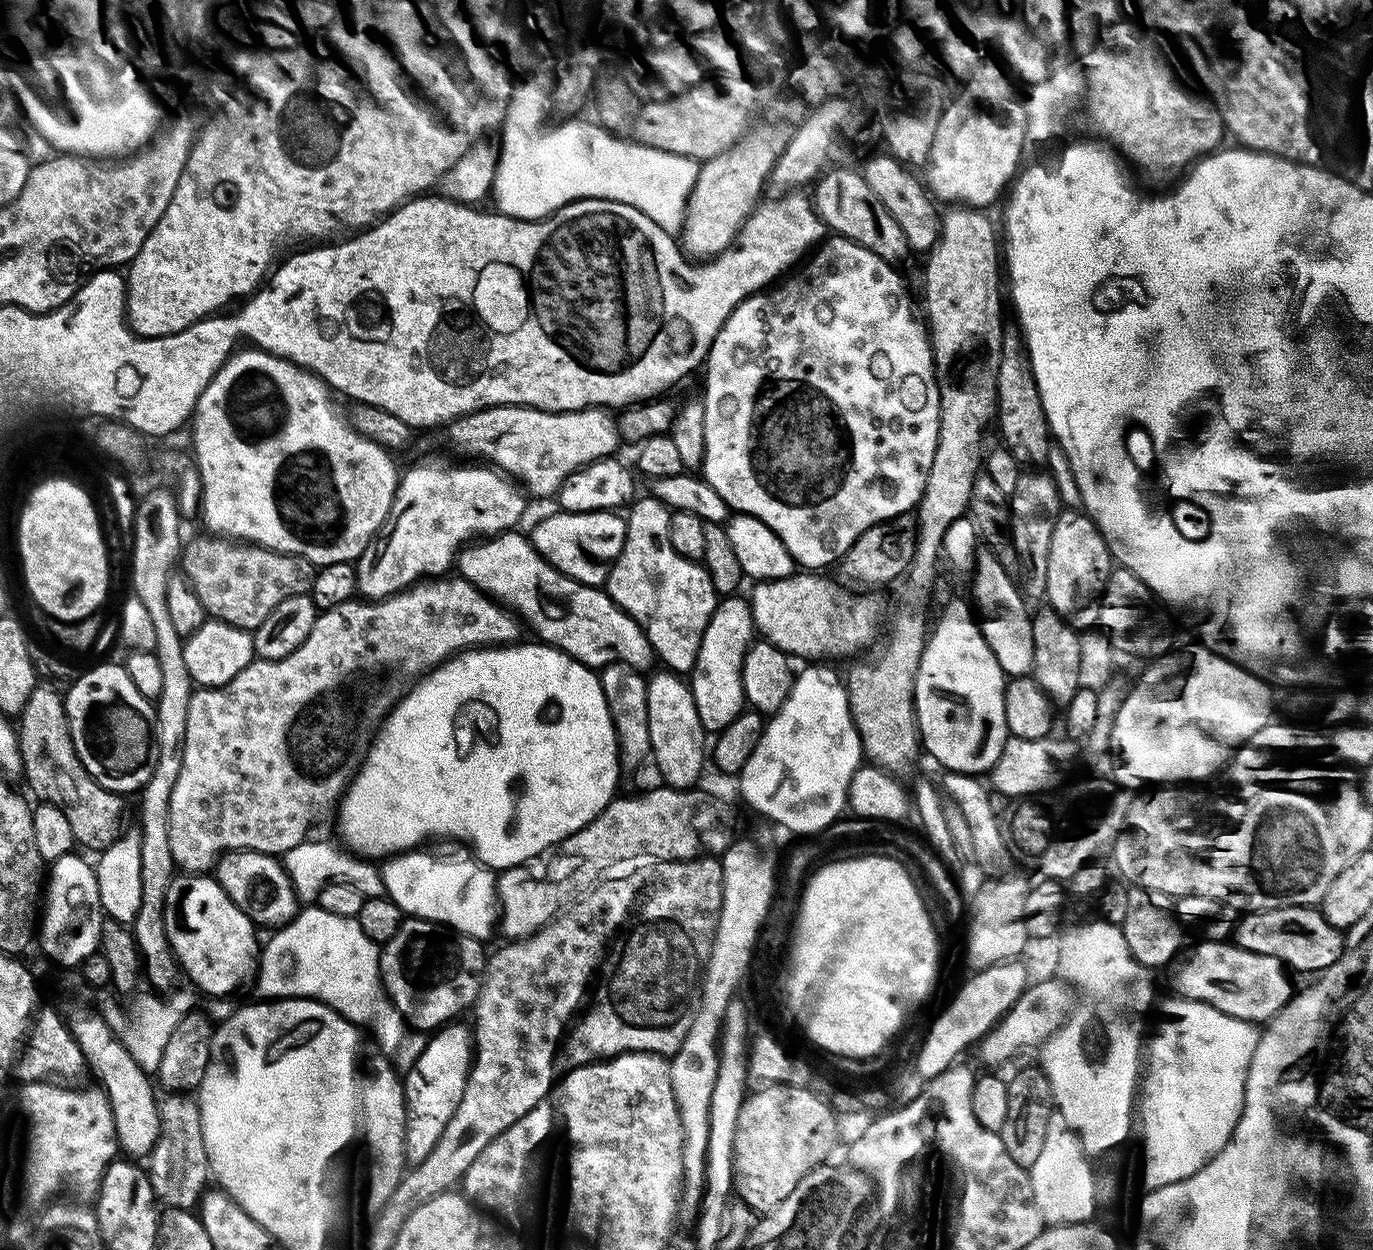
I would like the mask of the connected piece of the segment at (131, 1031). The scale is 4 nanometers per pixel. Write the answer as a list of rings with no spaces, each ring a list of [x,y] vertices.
[[[179,989],[173,993],[168,999],[168,1004],[159,1004],[156,1000],[157,995],[151,991],[139,991],[135,993],[129,1000],[130,1006],[128,1014],[125,1016],[120,1008],[112,1008],[105,1013],[105,1020],[115,1035],[122,1040],[126,1046],[127,1052],[134,1058],[141,1069],[149,1074],[157,1073],[160,1060],[163,1056],[163,1050],[168,1044],[171,1034],[177,1029],[177,1026],[183,1021],[183,1017],[195,1009],[196,998],[195,991]]]

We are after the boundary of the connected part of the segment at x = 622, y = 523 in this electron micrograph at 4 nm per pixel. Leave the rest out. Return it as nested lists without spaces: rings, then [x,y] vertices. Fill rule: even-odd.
[[[555,510],[544,516],[530,531],[530,539],[537,554],[561,574],[578,583],[599,588],[608,579],[612,561],[618,559],[626,538],[627,519],[615,512],[566,512]]]

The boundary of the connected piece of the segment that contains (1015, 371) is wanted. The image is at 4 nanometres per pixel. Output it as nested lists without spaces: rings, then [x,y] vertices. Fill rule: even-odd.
[[[1008,330],[1004,333],[1004,344],[1000,347],[1000,361],[996,367],[996,388],[994,403],[994,424],[1000,427],[1000,436],[1003,445],[1019,464],[1032,462],[1034,466],[1043,465],[1048,459],[1050,447],[1050,433],[1048,431],[1048,419],[1042,410],[1042,402],[1038,394],[1036,379],[1032,373],[1032,363],[1028,360],[1028,354],[1024,346],[1023,339],[1016,330]]]

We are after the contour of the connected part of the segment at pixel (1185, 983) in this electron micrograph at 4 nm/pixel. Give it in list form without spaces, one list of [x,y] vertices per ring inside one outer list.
[[[1201,939],[1199,943],[1188,957],[1184,956],[1175,965],[1176,973],[1172,976],[1175,995],[1209,1004],[1222,1010],[1222,1014],[1230,1014],[1230,1018],[1246,1020],[1257,1026],[1267,1025],[1288,1007],[1294,987],[1288,977],[1289,969],[1281,960],[1270,958],[1270,954],[1242,950],[1228,940]]]

